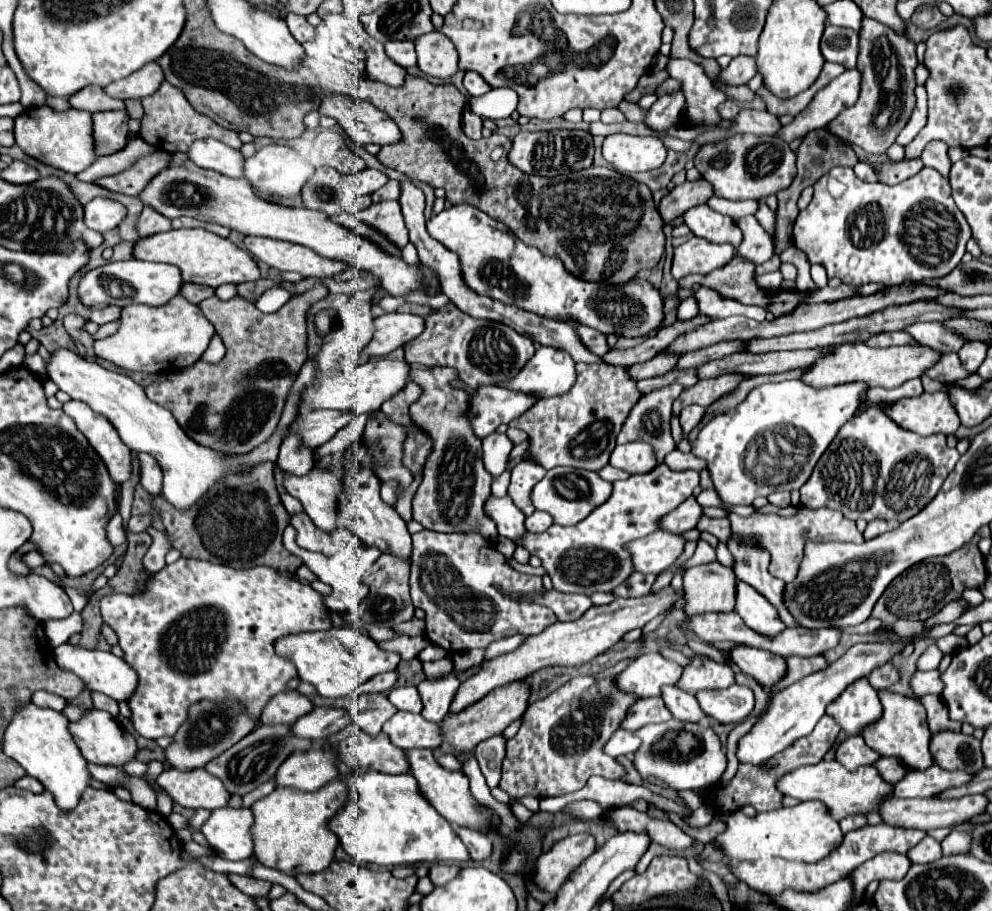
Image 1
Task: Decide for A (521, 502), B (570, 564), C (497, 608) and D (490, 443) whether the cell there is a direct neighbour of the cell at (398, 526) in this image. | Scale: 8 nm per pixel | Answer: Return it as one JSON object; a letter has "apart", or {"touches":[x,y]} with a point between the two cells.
{"A":"apart","B":"apart","C":{"touches":[412,548]},"D":"apart"}

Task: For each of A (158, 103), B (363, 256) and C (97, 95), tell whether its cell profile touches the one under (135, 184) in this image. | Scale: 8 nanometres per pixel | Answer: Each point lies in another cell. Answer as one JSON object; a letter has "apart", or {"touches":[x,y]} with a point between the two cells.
{"A":{"touches":[162,150]},"B":{"touches":[151,180]},"C":"apart"}

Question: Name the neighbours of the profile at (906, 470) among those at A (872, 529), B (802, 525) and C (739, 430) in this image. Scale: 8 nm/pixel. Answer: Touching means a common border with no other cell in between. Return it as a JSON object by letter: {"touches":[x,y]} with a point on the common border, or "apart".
{"A":{"touches":[881,519]},"B":{"touches":[829,508]},"C":{"touches":[826,449]}}

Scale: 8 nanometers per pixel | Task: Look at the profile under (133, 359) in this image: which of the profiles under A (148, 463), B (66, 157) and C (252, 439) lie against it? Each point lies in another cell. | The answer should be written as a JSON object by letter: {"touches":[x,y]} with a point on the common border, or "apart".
{"A":"apart","B":"apart","C":{"touches":[207,318]}}

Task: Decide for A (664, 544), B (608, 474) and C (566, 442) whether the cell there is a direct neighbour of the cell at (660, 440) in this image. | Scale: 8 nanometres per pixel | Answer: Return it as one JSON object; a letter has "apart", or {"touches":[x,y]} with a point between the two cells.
{"A":"apart","B":"apart","C":{"touches":[627,418]}}

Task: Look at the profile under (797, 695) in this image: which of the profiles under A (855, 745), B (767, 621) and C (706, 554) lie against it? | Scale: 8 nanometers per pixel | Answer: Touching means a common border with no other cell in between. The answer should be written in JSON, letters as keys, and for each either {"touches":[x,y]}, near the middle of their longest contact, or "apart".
{"A":"apart","B":"apart","C":"apart"}

